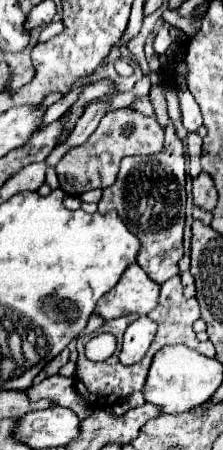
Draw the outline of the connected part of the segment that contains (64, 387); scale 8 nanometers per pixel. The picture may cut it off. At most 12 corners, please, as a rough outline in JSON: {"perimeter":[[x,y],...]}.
{"perimeter":[[52,375],[28,387],[30,401],[48,397],[80,421],[92,407],[80,399],[74,379]]}

